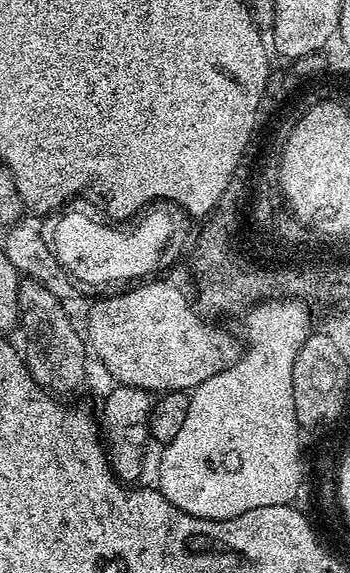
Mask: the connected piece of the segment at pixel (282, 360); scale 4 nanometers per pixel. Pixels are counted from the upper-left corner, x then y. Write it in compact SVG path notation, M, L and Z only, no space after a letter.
M282 304L281 306L262 307L262 310L254 312L250 316L250 354L245 362L237 363L237 366L224 368L222 372L216 373L198 387L194 388L190 395L188 405L188 417L184 417L184 426L180 428L180 433L172 437L172 441L161 448L162 460L158 463L158 483L157 490L162 492L162 496L167 499L176 509L188 513L192 517L201 519L234 519L240 513L248 513L248 509L264 509L264 505L284 505L293 504L294 498L298 495L298 486L302 487L304 480L299 476L298 457L304 451L304 445L298 440L300 426L298 424L299 412L294 409L296 401L291 396L291 359L294 357L295 347L298 347L302 337L306 334L306 312L297 304Z

